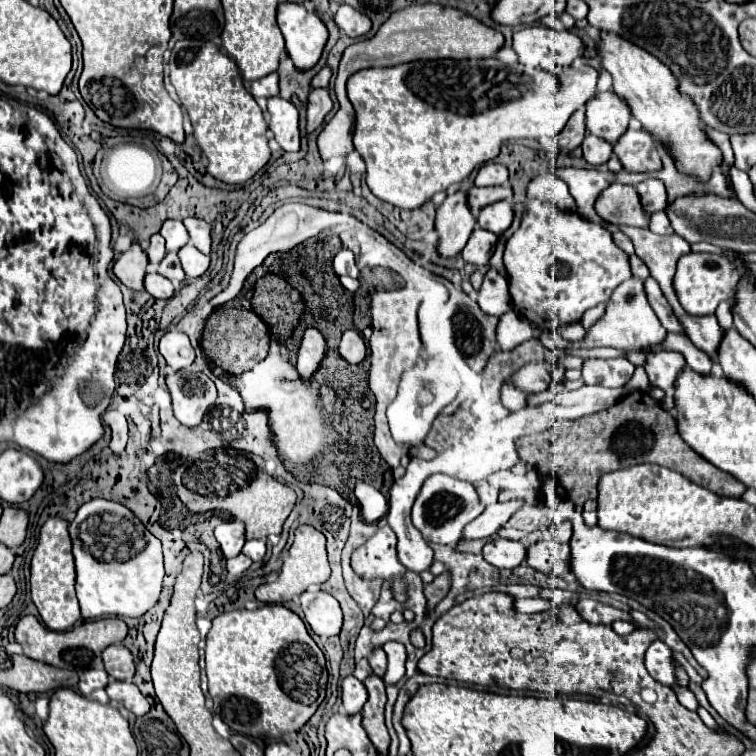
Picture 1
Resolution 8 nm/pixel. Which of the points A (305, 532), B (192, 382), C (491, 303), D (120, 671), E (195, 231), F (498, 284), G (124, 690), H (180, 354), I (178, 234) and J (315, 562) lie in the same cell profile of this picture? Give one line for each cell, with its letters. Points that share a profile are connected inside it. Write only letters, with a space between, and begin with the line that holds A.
A J
B
C F
D
E
G
H
I

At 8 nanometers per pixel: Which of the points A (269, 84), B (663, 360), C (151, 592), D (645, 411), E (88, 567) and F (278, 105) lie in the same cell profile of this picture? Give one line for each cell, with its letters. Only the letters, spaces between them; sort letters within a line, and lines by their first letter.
A
B
C E
D
F

